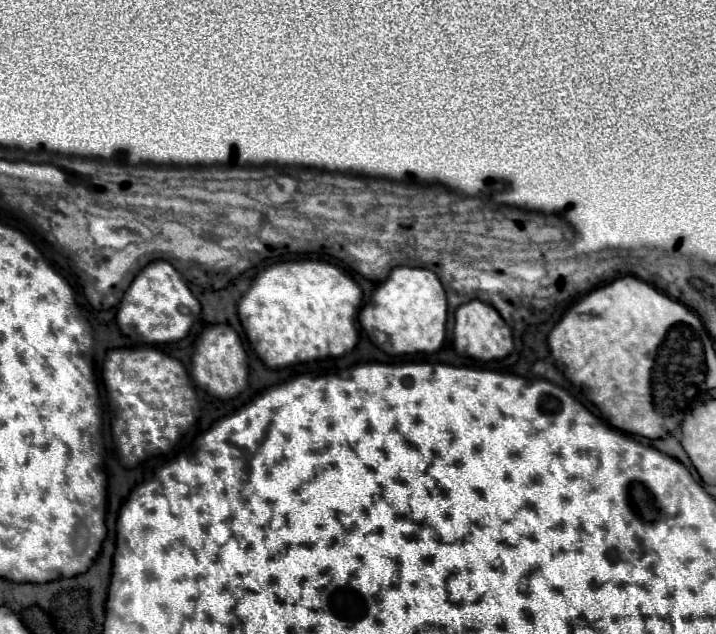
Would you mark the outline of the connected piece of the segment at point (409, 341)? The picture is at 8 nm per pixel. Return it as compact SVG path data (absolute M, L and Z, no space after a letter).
M397 266L389 278L375 290L371 300L359 312L359 322L371 342L387 354L413 354L413 352L437 352L445 340L447 300L445 290L427 268Z

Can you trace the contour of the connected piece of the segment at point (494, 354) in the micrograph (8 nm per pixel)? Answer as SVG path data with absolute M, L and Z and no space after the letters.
M471 300L457 308L455 312L455 332L453 332L455 350L461 356L471 356L477 360L499 360L511 354L513 350L513 336L511 328L499 316L499 312L481 300Z

